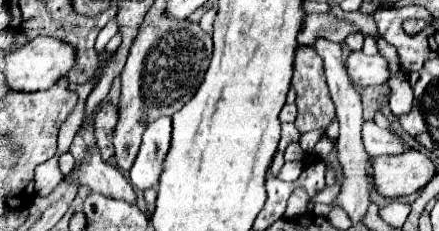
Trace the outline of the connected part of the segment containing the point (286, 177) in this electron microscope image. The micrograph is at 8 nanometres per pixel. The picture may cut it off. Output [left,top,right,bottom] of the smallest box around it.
[278,161,303,182]

